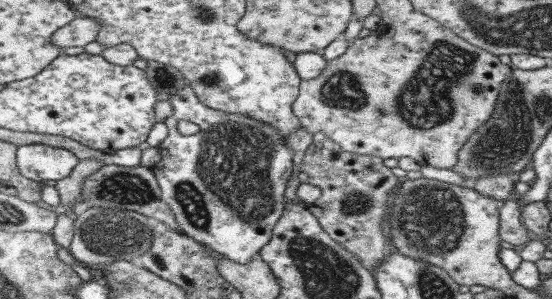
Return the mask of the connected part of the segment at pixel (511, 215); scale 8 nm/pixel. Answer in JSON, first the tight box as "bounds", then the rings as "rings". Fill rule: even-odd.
{"bounds":[498,194,530,249],"rings":[[[511,194],[498,206],[498,235],[501,243],[518,249],[530,240],[527,232],[520,222],[519,202],[515,194]]]}

